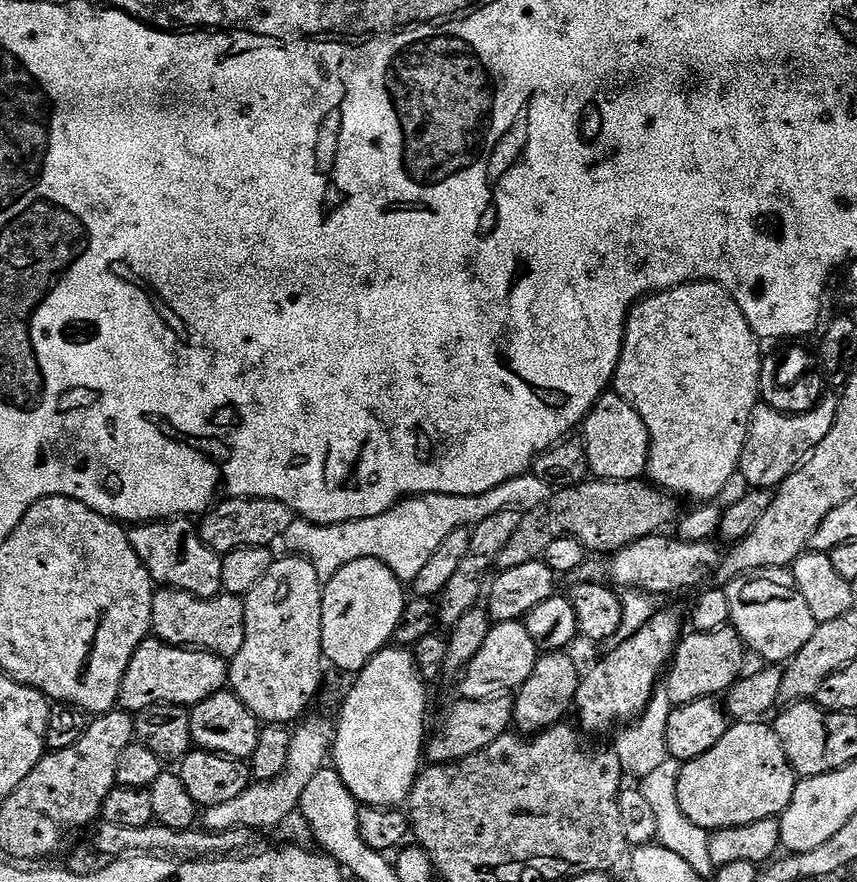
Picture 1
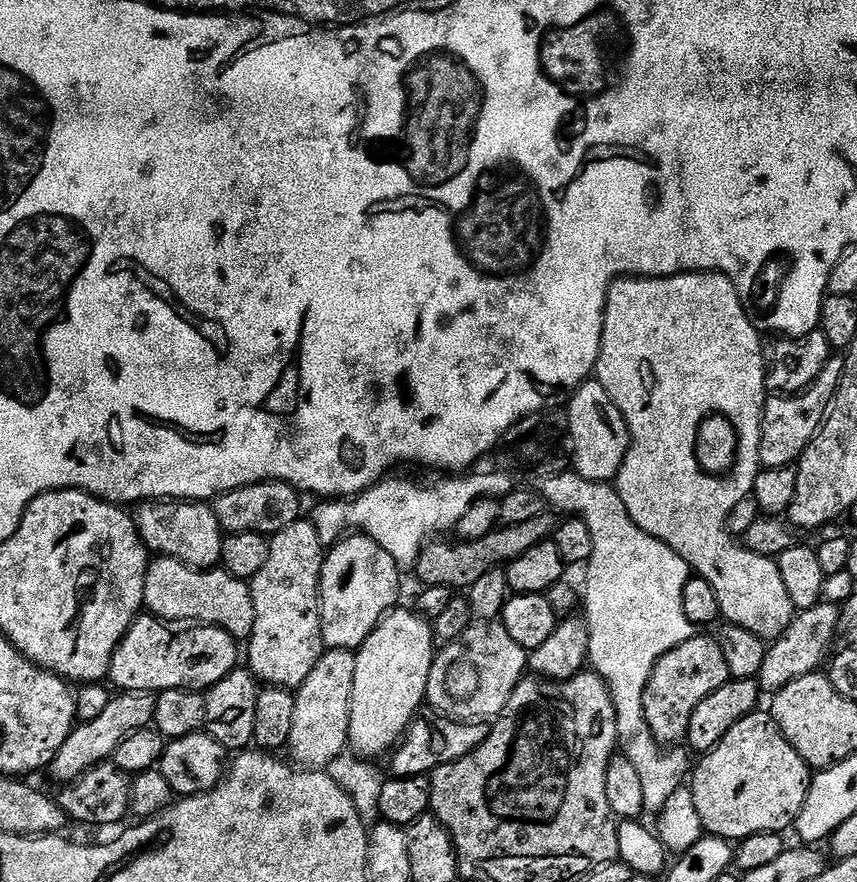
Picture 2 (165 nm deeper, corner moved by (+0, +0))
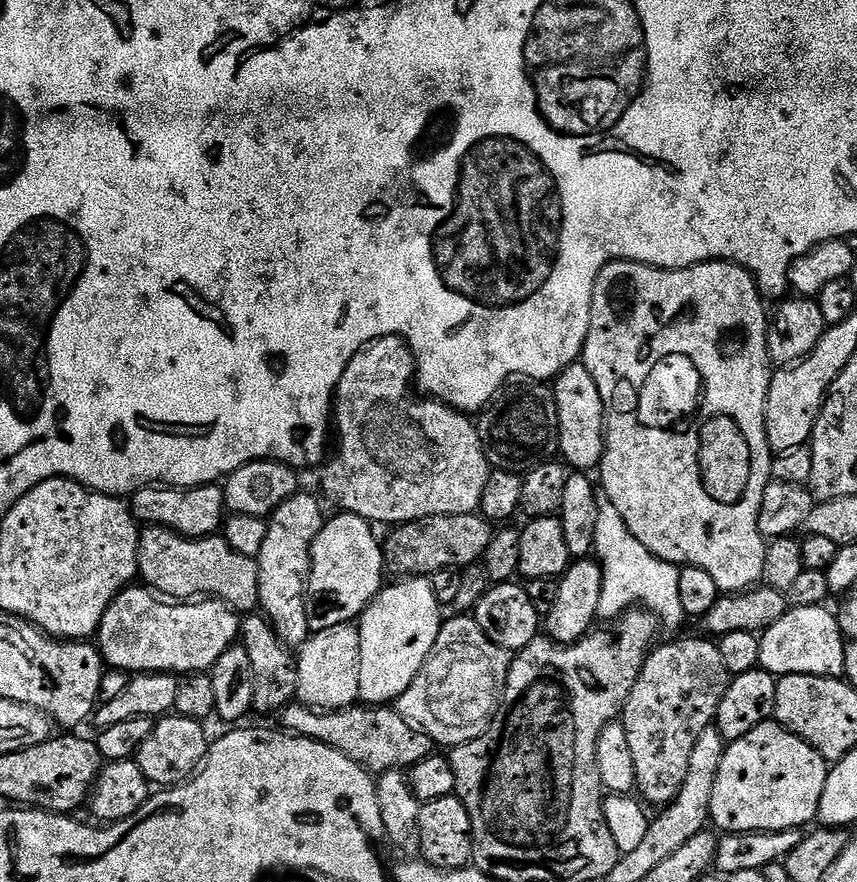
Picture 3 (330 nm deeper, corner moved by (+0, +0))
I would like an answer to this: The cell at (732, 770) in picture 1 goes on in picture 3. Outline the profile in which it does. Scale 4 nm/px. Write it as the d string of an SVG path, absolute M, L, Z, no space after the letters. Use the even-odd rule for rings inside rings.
M775 722L754 726L750 734L731 741L724 749L722 767L714 778L714 794L710 798L710 820L721 833L737 832L785 832L791 828L803 829L804 824L815 821L820 814L822 790L826 790L829 761L818 754L802 738L787 732Z

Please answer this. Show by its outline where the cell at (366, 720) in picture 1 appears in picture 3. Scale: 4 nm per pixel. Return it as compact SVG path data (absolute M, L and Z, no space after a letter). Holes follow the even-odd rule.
M404 578L380 589L380 593L372 599L372 603L358 620L358 686L360 700L365 705L388 706L399 696L406 694L406 690L410 690L410 682L418 678L422 662L426 662L430 650L434 650L434 642L442 623L440 612L442 606L434 598L431 579Z

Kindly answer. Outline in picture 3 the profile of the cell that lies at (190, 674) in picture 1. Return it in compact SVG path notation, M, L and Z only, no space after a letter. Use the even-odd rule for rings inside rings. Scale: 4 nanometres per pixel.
M129 586L123 592L119 592L100 623L98 647L109 669L129 674L208 672L218 662L218 658L222 658L222 654L226 654L226 650L237 643L241 617L220 600L204 598L199 602L169 602L153 594L147 587L136 587Z

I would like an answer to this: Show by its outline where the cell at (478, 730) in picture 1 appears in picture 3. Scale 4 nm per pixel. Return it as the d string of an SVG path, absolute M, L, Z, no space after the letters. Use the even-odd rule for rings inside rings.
M293 702L279 713L283 727L291 735L322 742L358 762L369 774L407 770L433 755L434 745L421 728L408 724L392 706L353 706L339 710L317 710Z

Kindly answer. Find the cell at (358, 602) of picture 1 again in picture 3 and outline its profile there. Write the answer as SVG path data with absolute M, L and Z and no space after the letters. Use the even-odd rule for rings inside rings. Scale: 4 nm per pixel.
M340 512L336 517L325 519L318 538L312 543L312 569L308 575L308 630L309 633L330 630L330 626L351 624L364 615L372 599L386 584L384 550L381 537L376 537L373 525L361 516Z

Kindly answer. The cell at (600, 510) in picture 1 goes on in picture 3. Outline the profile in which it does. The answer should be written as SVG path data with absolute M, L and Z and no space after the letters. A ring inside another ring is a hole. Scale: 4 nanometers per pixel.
M442 514L399 525L383 541L384 567L392 578L430 578L438 570L463 570L483 561L493 525L479 514Z

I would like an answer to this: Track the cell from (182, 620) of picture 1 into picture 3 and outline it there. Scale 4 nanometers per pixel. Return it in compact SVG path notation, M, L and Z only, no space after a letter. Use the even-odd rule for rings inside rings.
M145 527L138 542L138 566L139 579L161 597L176 602L211 598L220 600L238 614L252 614L259 609L256 557L238 554L234 546L224 541L223 535L188 540L169 528Z

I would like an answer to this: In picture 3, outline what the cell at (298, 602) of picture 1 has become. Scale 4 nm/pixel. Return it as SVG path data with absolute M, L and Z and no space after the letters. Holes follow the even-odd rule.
M307 490L291 496L267 517L266 542L256 557L258 566L259 611L268 617L278 638L289 646L308 641L308 575L312 569L312 543L322 530L326 513Z

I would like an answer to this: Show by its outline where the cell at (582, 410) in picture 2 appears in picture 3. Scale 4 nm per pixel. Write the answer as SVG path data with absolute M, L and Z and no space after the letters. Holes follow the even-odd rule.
M583 362L571 364L560 375L555 377L554 391L558 406L558 426L560 427L559 455L569 469L580 474L588 474L599 469L604 457L604 403L590 370Z

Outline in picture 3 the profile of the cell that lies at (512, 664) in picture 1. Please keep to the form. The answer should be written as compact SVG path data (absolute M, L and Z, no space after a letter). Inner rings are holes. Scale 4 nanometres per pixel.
M471 615L453 616L453 620L441 623L434 650L422 662L418 678L410 682L410 690L394 701L399 716L421 728L436 746L465 744L485 732L500 709L500 697L508 680L509 653L490 642Z

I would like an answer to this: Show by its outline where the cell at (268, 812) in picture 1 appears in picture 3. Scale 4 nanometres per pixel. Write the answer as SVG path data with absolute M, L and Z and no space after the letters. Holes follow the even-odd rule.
M355 623L330 626L330 630L311 633L308 641L299 645L296 656L298 666L298 690L296 700L307 708L317 710L339 710L353 707L360 700L358 666L360 665L360 630Z

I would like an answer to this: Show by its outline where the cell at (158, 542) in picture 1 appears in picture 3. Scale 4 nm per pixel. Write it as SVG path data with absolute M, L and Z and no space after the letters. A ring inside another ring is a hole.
M219 483L203 484L197 488L169 488L149 486L140 488L130 497L132 515L141 525L153 528L169 528L188 540L200 540L203 536L215 536L226 519L224 489Z

